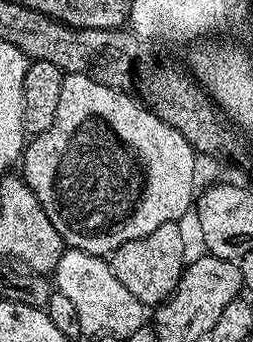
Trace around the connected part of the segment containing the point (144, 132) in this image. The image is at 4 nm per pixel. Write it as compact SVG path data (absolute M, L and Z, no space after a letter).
M65 74L58 116L54 116L54 124L46 132L35 135L25 145L22 177L38 196L38 204L46 208L46 216L58 228L65 247L108 256L126 240L138 240L138 236L154 232L161 224L180 222L183 214L193 209L198 194L196 161L197 152L186 136L158 120L139 98L118 92L90 76Z

